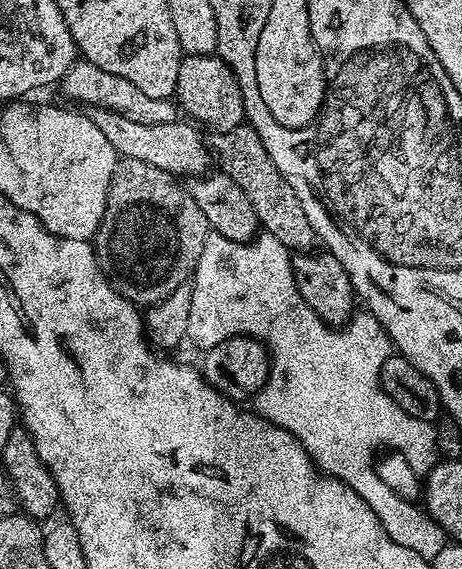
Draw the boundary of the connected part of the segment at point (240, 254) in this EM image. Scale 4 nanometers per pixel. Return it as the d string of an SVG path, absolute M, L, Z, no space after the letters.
M210 234L202 246L190 283L192 301L187 339L193 340L200 350L213 348L232 336L251 336L261 341L268 350L268 377L254 397L255 415L294 434L321 472L327 474L334 470L334 402L338 402L338 390L346 386L346 370L356 370L356 366L360 370L364 368L362 362L374 364L374 358L389 358L394 352L388 331L380 325L378 318L367 310L361 310L343 325L342 330L324 324L298 294L290 249L282 246L278 238L267 234L257 235L247 244Z

